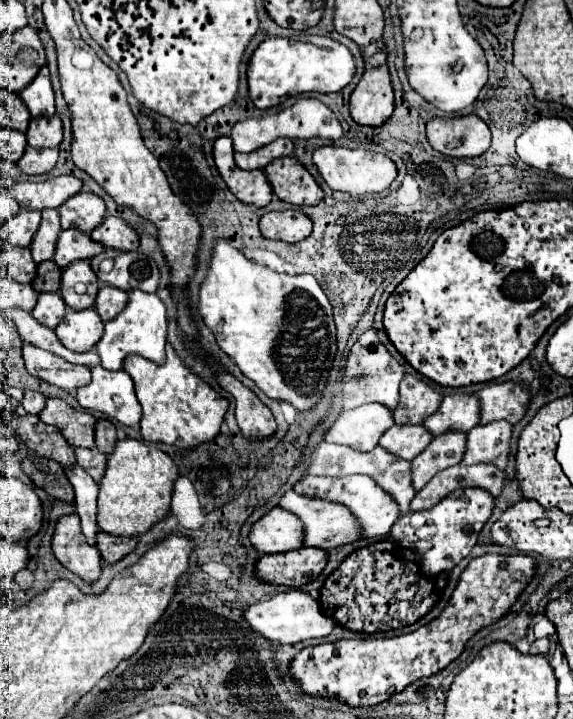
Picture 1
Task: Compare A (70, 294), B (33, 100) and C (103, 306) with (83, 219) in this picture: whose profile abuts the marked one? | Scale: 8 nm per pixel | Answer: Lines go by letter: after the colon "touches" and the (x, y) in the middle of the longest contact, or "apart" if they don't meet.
A: apart
B: apart
C: apart

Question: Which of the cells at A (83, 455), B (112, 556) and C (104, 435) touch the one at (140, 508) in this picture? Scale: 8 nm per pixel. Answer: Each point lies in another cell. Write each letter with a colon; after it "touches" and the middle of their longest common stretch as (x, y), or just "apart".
A: touches (105, 469)
B: touches (117, 536)
C: touches (113, 449)

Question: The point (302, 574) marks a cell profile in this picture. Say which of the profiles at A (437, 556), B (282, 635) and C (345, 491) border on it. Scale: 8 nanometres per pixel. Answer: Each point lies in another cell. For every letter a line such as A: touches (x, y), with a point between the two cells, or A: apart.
A: apart
B: touches (290, 587)
C: apart

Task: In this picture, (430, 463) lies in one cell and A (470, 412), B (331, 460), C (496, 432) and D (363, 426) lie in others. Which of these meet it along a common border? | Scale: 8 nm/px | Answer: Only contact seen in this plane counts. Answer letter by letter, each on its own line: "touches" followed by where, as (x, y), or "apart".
A: touches (451, 431)
B: touches (411, 478)
C: touches (464, 449)
D: apart

